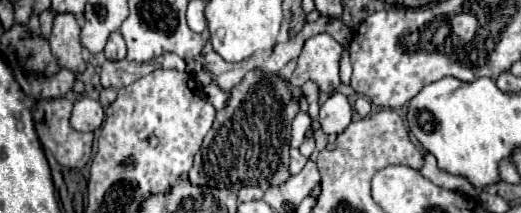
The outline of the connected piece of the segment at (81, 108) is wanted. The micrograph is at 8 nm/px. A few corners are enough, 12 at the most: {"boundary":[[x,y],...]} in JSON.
{"boundary":[[81,96],[71,114],[79,132],[95,132],[105,120],[97,100]]}

